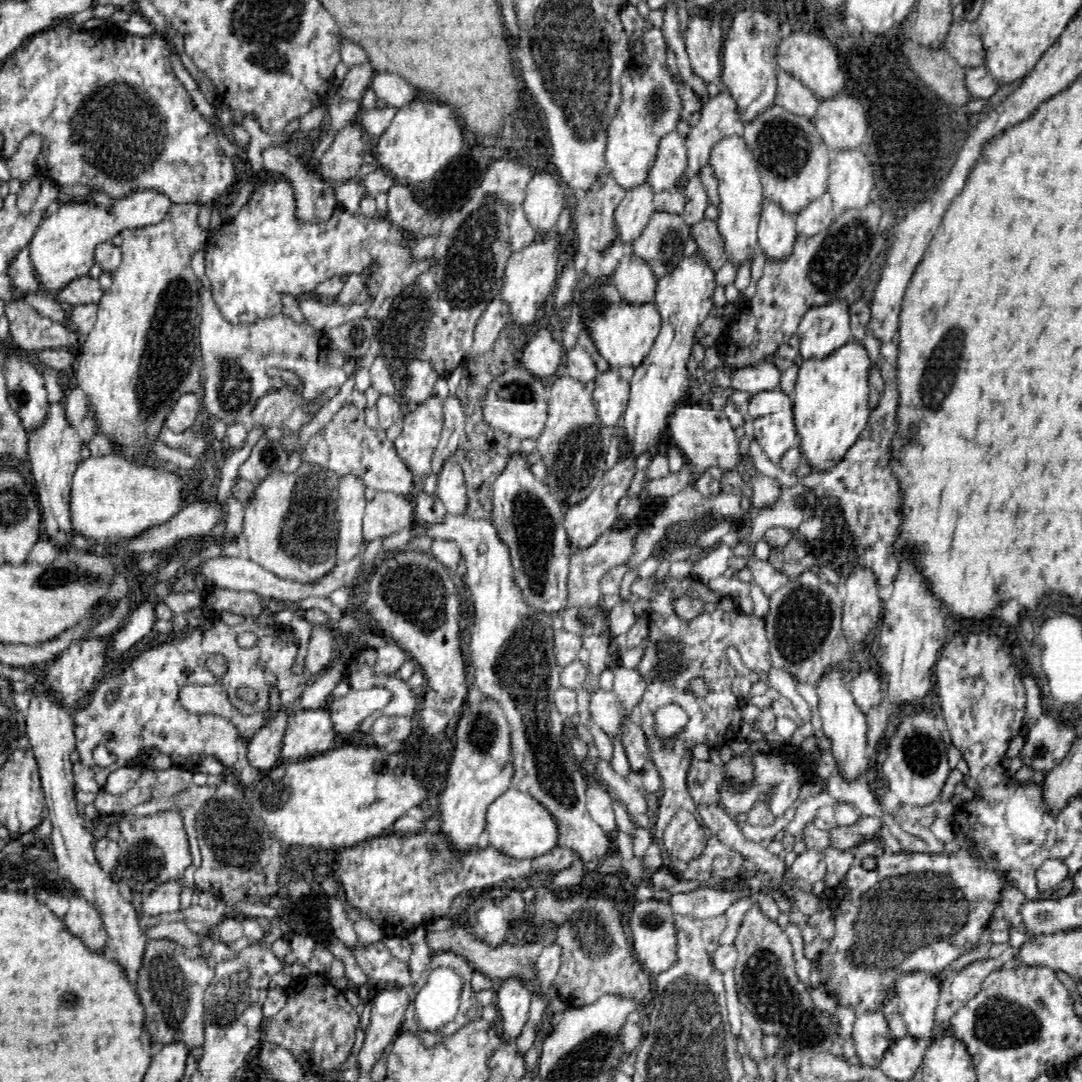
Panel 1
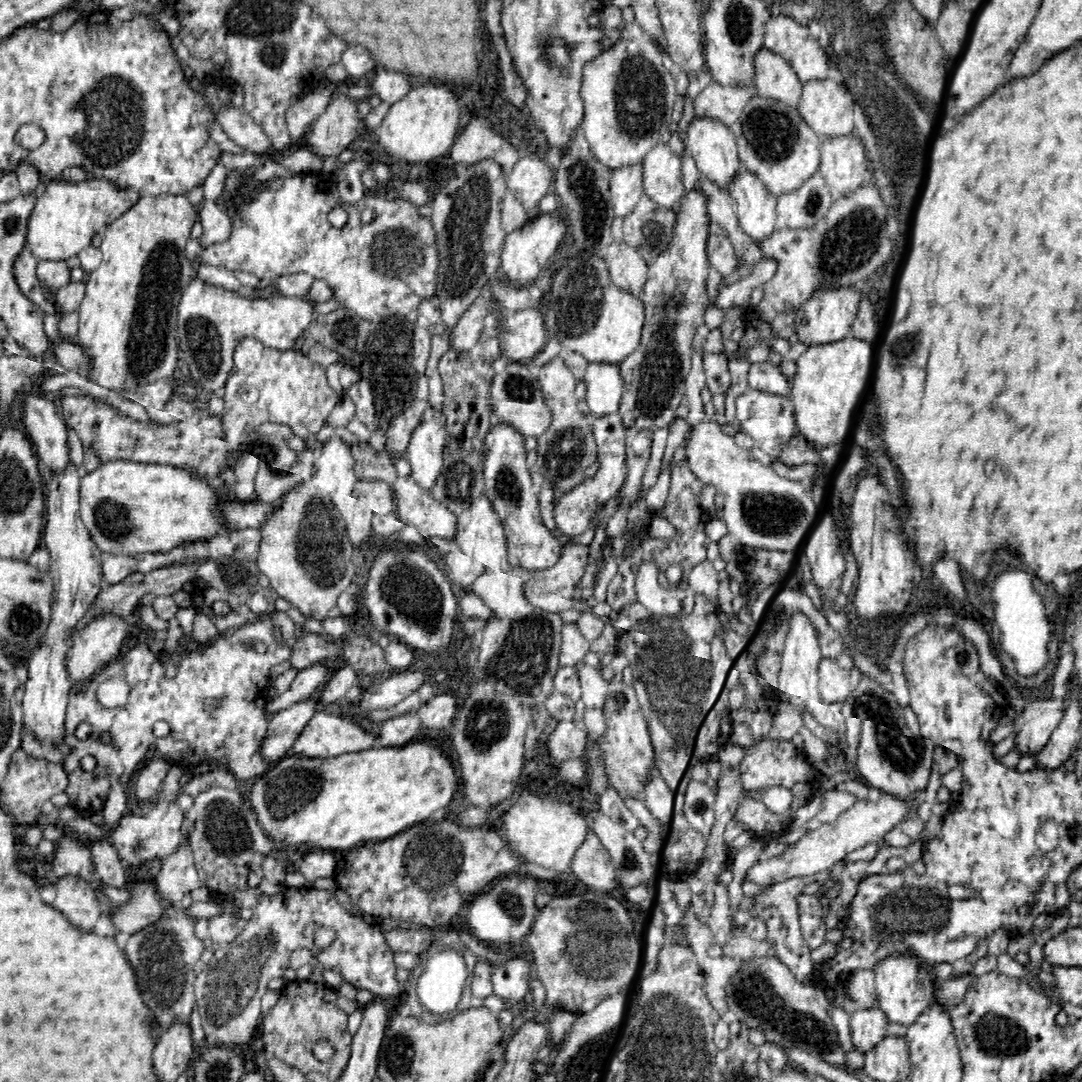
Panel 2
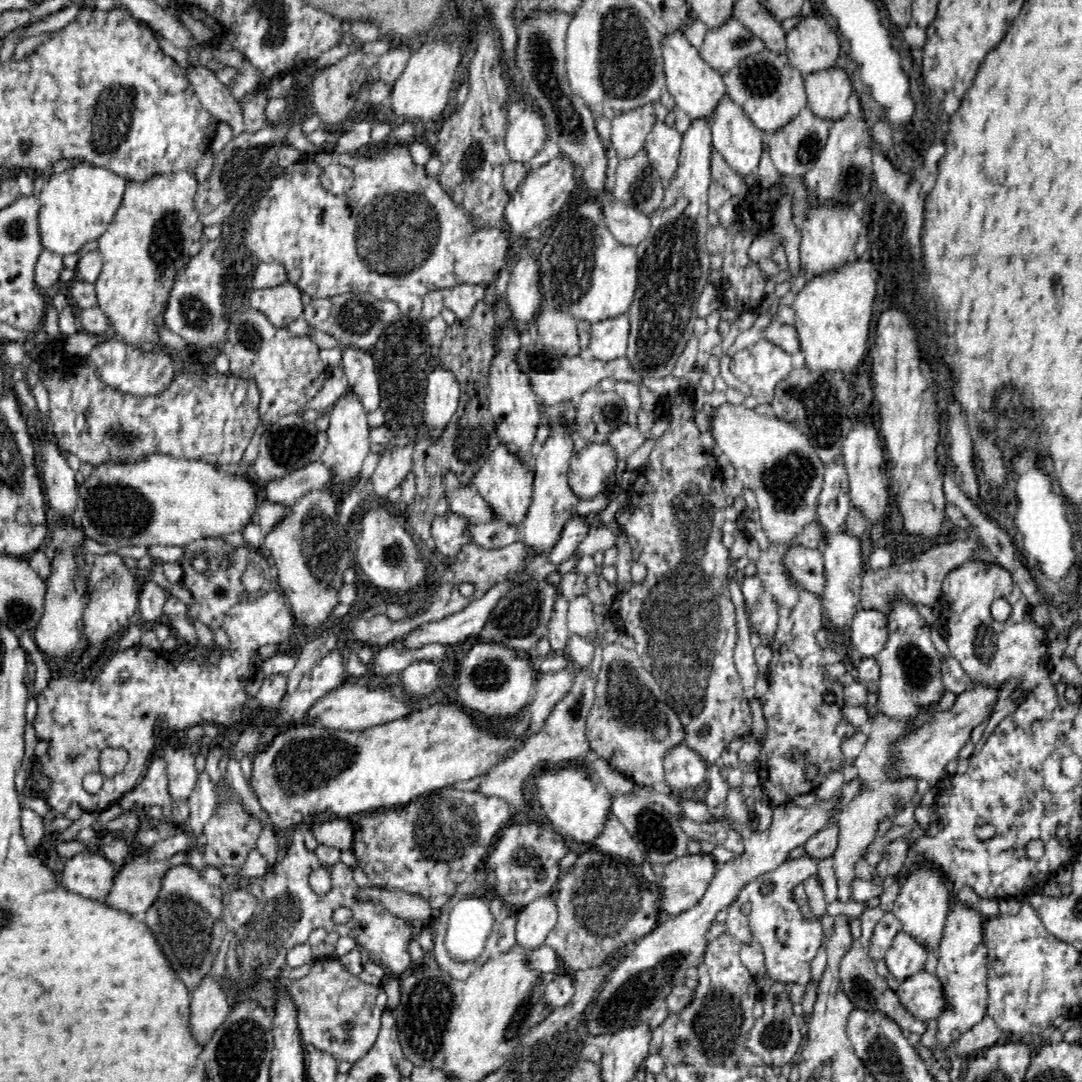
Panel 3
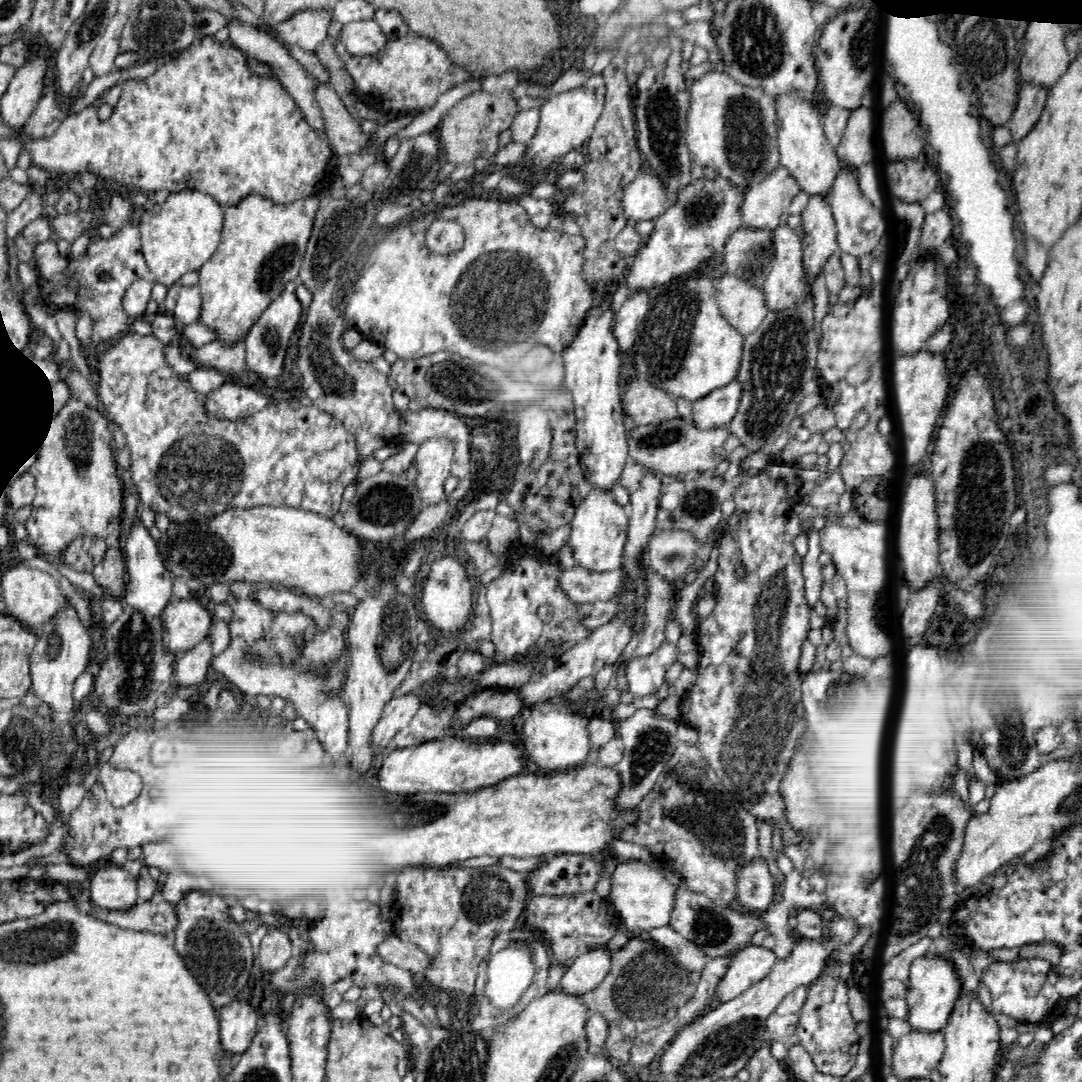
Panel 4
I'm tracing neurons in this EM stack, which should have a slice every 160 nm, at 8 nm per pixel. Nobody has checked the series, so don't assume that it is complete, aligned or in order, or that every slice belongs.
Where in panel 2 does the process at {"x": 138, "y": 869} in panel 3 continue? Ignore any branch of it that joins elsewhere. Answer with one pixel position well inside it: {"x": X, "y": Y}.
{"x": 145, "y": 908}

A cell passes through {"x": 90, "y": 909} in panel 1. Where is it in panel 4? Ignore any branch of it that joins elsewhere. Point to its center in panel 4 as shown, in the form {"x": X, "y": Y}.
{"x": 112, "y": 888}

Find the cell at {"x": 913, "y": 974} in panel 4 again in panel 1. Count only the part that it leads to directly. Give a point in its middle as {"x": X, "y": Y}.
{"x": 919, "y": 994}

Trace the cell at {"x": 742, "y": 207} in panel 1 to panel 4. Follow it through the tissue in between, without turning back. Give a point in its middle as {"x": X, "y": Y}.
{"x": 806, "y": 154}

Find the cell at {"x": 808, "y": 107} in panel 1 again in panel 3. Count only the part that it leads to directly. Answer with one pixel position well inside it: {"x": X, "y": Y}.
{"x": 748, "y": 10}

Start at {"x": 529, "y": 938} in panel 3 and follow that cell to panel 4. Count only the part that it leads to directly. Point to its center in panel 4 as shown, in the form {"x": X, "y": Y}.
{"x": 584, "y": 975}

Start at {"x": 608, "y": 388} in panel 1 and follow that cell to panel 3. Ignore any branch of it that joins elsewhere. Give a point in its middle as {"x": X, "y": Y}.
{"x": 609, "y": 341}

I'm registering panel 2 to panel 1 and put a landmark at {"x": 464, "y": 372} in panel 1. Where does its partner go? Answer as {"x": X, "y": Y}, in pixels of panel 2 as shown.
{"x": 450, "y": 369}

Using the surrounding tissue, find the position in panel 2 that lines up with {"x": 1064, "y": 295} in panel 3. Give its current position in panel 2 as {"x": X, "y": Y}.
{"x": 1044, "y": 350}

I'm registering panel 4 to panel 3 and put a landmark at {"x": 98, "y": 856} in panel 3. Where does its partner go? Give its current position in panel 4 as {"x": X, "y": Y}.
{"x": 136, "y": 888}

